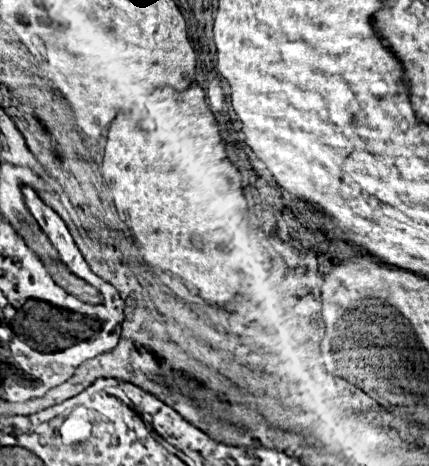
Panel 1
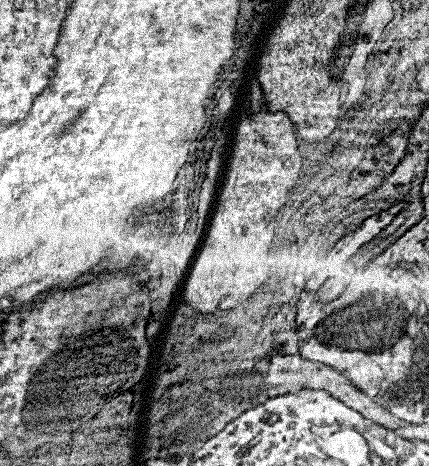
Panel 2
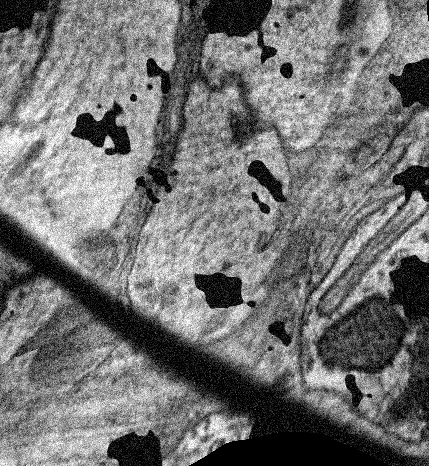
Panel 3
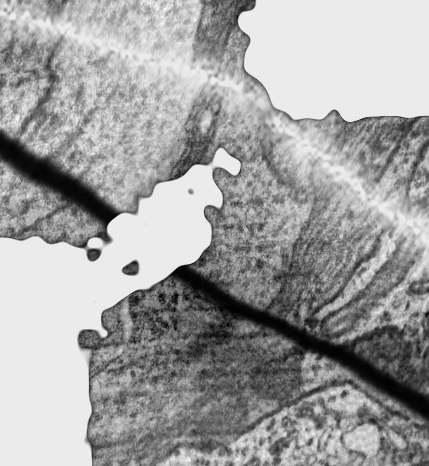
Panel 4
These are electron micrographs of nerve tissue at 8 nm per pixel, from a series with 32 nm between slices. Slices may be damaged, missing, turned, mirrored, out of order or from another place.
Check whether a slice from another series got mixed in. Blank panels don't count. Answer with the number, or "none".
none

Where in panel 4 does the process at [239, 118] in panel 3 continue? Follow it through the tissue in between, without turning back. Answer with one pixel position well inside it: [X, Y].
[243, 215]

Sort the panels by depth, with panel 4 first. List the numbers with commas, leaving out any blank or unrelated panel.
4, 2, 3, 1

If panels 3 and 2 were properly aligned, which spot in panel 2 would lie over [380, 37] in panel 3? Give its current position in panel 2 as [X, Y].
[380, 24]

